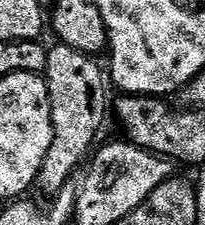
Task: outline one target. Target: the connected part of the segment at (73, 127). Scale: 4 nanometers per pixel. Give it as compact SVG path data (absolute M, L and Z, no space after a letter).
M60 42L54 45L54 48L48 49L49 57L43 73L51 102L53 137L51 148L47 150L47 158L43 158L43 166L39 170L36 183L36 187L42 188L49 198L56 196L72 181L69 179L72 178L73 171L80 166L84 158L86 161L87 155L94 147L93 139L105 120L105 80L107 84L106 73L102 65L101 68L97 65L98 61L94 57Z

